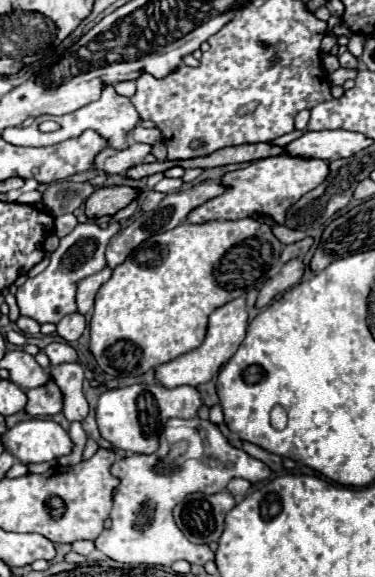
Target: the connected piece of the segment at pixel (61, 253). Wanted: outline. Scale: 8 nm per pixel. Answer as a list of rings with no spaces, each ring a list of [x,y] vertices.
[[[113,221],[109,227],[101,229],[97,223],[77,223],[77,227],[65,235],[59,243],[59,247],[49,255],[49,265],[45,271],[41,271],[35,277],[27,277],[27,281],[17,289],[17,305],[21,309],[21,315],[27,315],[39,323],[59,323],[61,317],[67,313],[77,311],[75,305],[75,293],[77,283],[97,271],[101,271],[105,261],[105,247],[109,239],[119,231],[119,223]]]

